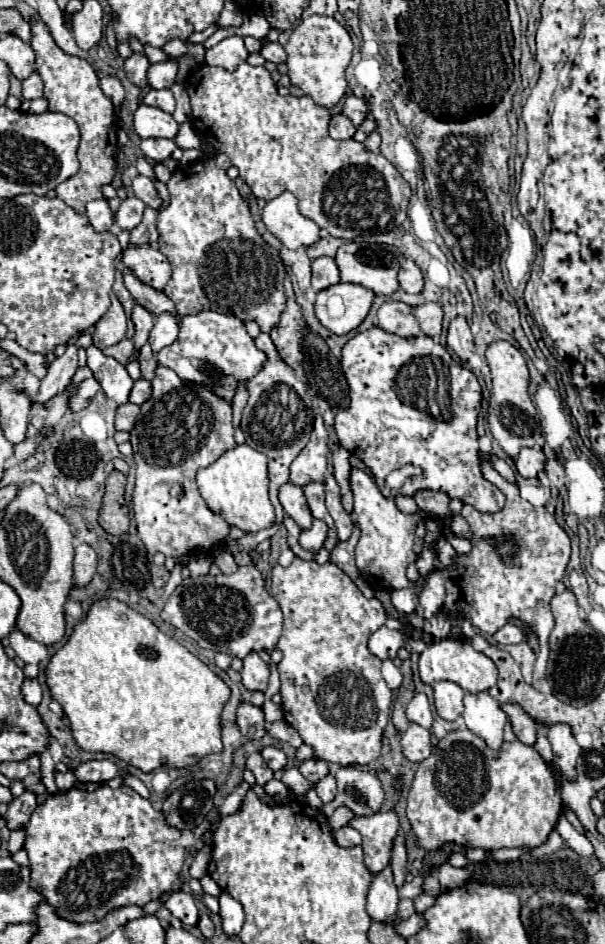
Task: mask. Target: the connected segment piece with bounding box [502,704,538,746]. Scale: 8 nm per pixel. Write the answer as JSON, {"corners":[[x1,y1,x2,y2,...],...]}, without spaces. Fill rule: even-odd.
{"corners":[[502,704,502,710,506,710,510,722,512,722,512,728,514,728,514,734,520,742,532,746,536,742,536,734,538,734,538,724,534,718,530,718,520,706,514,706,514,704]]}

